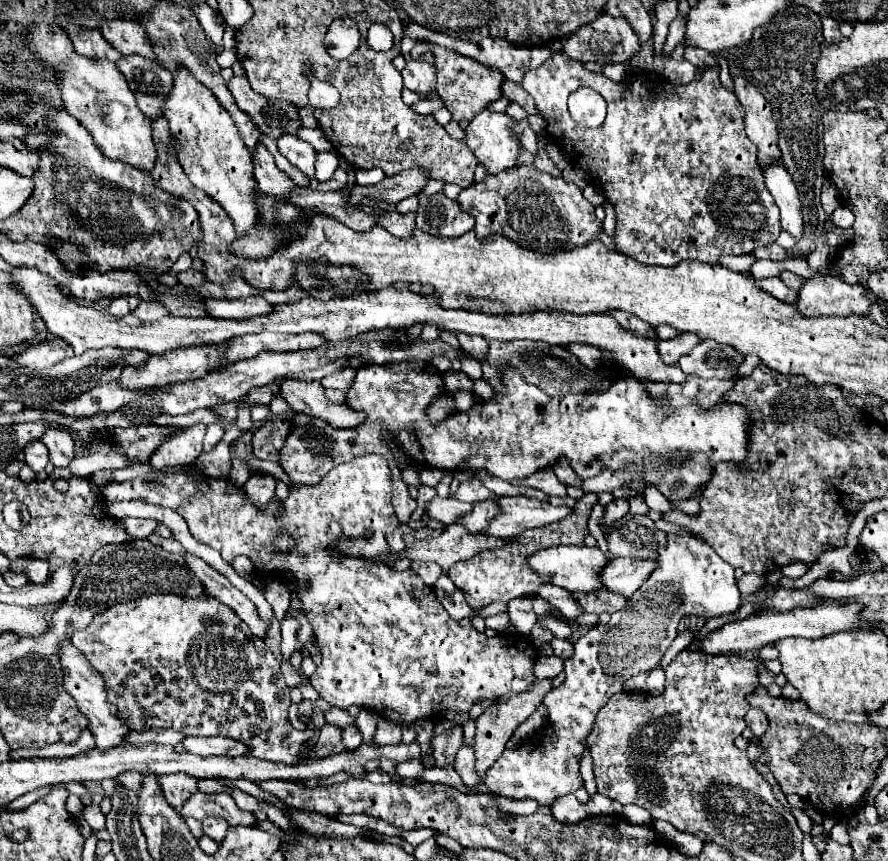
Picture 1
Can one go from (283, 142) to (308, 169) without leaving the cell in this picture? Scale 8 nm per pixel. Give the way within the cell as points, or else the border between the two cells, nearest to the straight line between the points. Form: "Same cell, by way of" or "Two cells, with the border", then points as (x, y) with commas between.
Same cell, by way of (308, 153)

